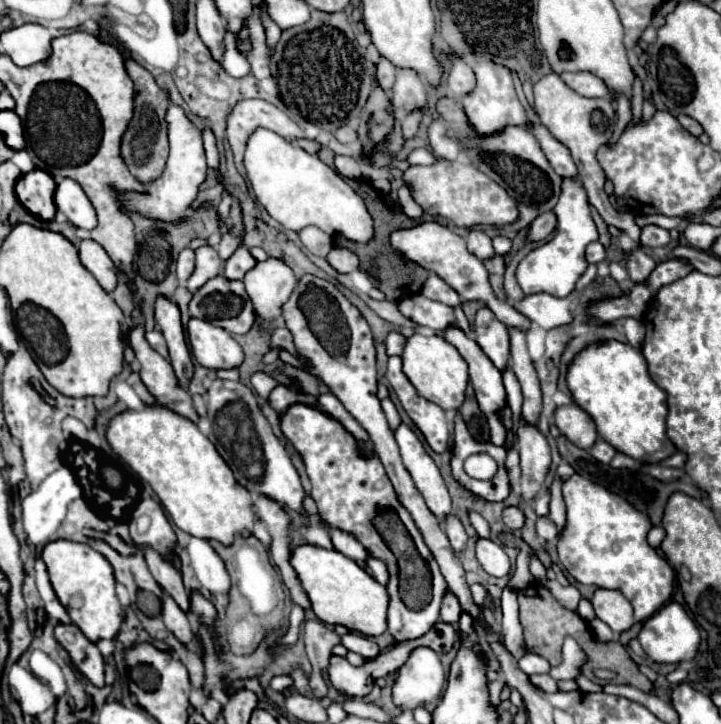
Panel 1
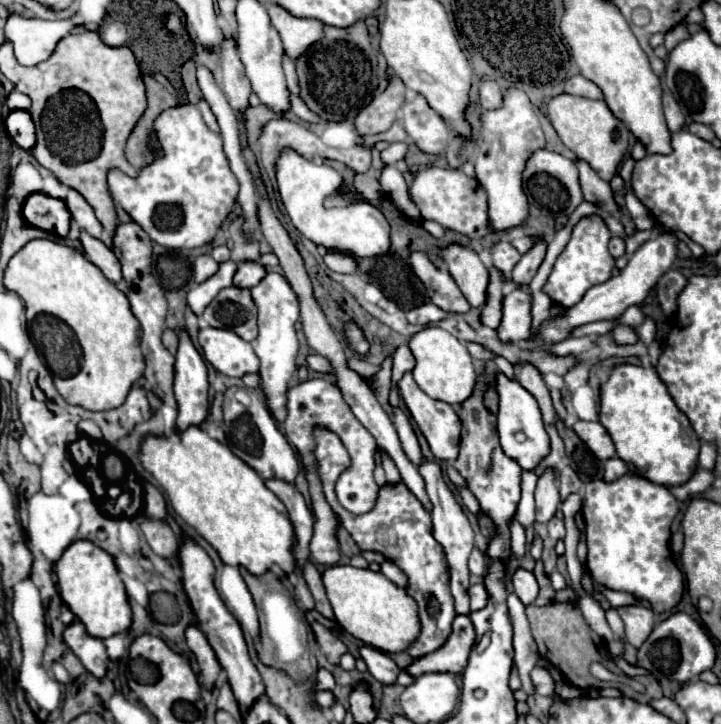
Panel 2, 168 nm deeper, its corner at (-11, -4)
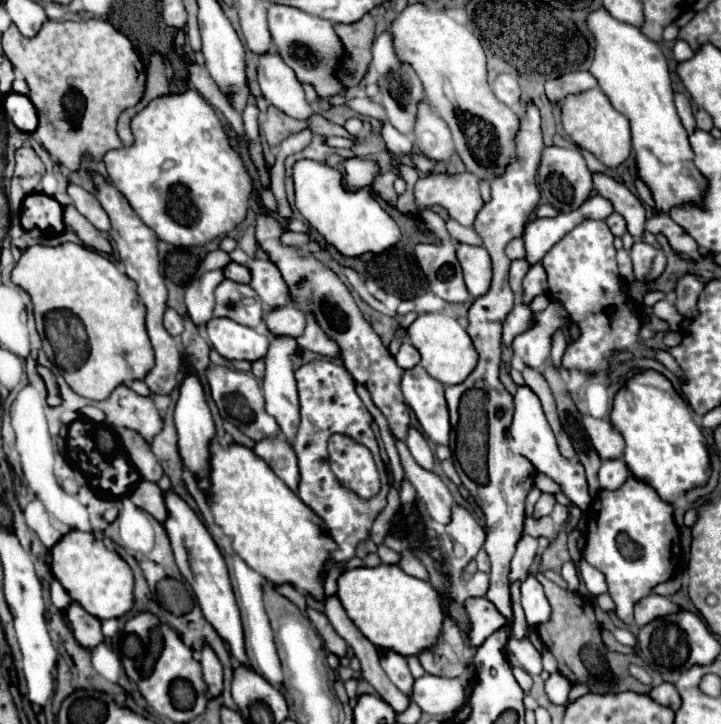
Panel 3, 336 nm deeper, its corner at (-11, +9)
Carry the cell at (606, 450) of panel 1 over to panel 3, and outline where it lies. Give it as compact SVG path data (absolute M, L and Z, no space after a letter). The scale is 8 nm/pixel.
M610 458L610 460L604 460L602 466L600 466L600 472L598 472L598 478L600 478L600 488L606 488L606 490L616 490L622 486L624 478L628 478L630 472L628 472L628 466L624 464L622 458Z

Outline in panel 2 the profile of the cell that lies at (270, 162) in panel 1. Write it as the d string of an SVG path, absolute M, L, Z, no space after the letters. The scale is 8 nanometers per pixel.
M286 149L280 153L280 159L276 163L276 179L278 179L278 191L282 197L282 203L286 207L288 217L292 219L294 227L316 245L326 247L328 251L340 251L350 253L354 257L380 257L388 253L388 237L390 237L390 225L380 209L372 207L366 201L354 201L346 205L344 209L326 209L324 197L334 195L342 187L342 175L328 167L318 165L314 161L308 161L294 153L292 149Z

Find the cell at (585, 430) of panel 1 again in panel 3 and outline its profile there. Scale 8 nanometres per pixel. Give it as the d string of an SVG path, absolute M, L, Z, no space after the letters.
M584 416L582 422L584 422L584 428L586 428L586 432L588 432L588 436L590 436L590 440L592 440L592 444L602 460L622 456L624 438L606 418Z

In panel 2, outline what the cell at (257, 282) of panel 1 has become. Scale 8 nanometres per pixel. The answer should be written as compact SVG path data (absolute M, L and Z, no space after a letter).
M268 273L254 289L252 289L252 299L258 307L258 339L252 341L252 347L256 355L260 357L260 379L262 379L262 391L266 397L266 405L270 409L270 415L278 421L284 423L288 409L288 383L296 371L296 355L298 355L298 339L296 339L296 321L300 317L298 309L298 297L292 291L290 283L278 275L278 273Z

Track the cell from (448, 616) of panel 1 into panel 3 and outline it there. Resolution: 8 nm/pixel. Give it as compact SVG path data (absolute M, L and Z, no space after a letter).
M460 504L452 506L450 522L444 528L442 550L450 564L452 574L460 576L466 564L476 556L484 544L484 528L462 508Z

